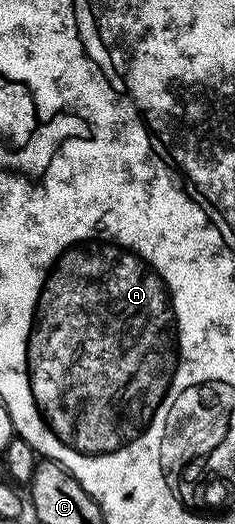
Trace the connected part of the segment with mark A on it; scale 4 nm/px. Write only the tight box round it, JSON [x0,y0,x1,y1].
[16,233,184,457]

